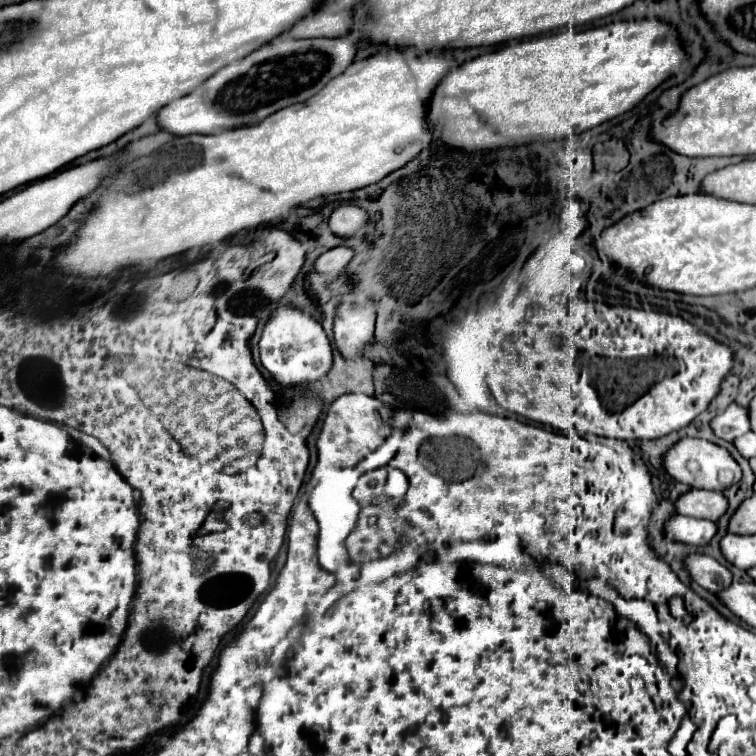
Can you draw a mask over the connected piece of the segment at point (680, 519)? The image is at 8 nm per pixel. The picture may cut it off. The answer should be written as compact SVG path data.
M674 516L666 524L666 536L676 542L684 542L690 546L708 546L714 534L718 532L718 526L710 520L698 520L688 516Z

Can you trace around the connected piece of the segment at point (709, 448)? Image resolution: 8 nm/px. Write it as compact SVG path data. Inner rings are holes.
M682 438L676 442L666 454L664 454L664 468L666 472L676 478L682 484L688 484L690 488L702 488L702 490L726 490L732 484L738 484L742 480L742 468L740 464L730 456L730 452L718 444L712 444L708 440L700 438ZM720 472L722 472L722 484L720 484Z

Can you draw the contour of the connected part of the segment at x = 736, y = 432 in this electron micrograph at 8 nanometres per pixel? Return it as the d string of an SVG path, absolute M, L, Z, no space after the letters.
M730 404L722 414L718 414L712 420L712 428L714 428L714 434L722 440L728 440L728 442L736 440L738 436L752 430L752 426L748 424L748 408Z

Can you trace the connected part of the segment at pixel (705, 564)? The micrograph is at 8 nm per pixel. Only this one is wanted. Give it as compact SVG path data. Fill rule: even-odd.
M692 554L686 558L690 576L706 590L718 594L732 584L732 572L706 554Z

